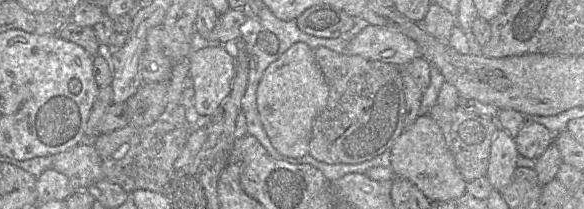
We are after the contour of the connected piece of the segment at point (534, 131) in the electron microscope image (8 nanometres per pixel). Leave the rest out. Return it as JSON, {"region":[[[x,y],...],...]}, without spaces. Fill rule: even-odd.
{"region":[[[526,120],[514,139],[520,155],[537,159],[553,142],[553,136],[554,133],[542,124]]]}

